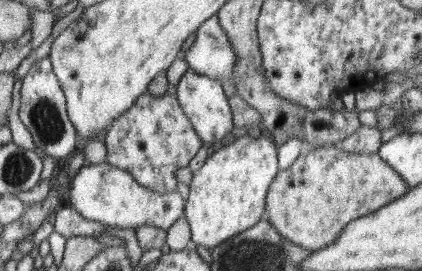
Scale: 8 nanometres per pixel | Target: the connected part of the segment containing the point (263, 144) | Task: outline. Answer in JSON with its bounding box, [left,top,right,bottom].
[185,134,279,251]

